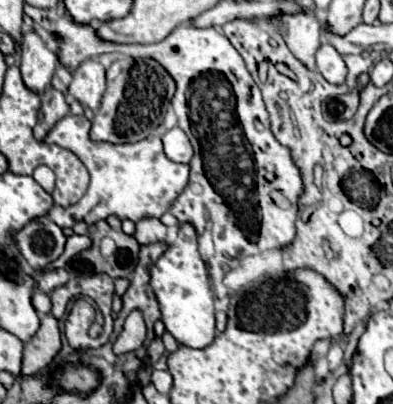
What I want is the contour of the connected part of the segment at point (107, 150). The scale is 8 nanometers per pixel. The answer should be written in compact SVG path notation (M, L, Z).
M65 115L55 127L47 133L45 143L57 143L59 147L71 147L77 153L91 175L91 185L87 193L69 207L53 205L49 211L49 219L53 219L59 227L73 227L77 221L85 221L87 225L95 225L97 221L107 219L109 215L123 219L131 219L133 223L149 217L161 217L173 205L173 201L183 193L189 183L189 165L175 163L163 153L161 139L149 135L135 143L97 143L89 137L91 121L85 115Z

